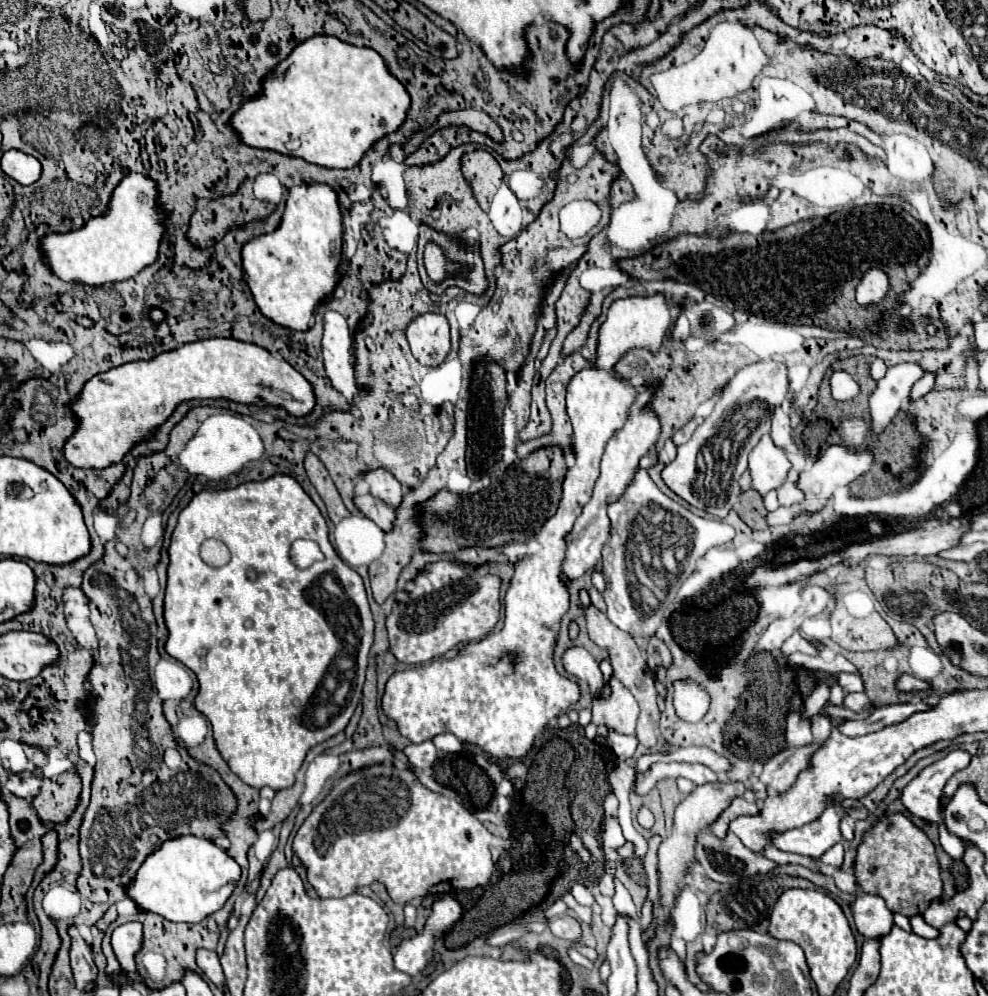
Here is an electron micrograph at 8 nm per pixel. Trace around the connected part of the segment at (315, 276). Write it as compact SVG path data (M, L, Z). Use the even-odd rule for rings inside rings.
M327 184L295 186L289 192L281 224L273 232L255 236L241 250L245 280L263 316L283 328L307 330L307 322L325 294L337 286L341 242L343 218L335 190Z

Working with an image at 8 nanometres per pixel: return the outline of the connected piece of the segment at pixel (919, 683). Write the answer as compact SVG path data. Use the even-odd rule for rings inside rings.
M901 674L895 682L897 690L899 692L919 692L919 690L929 690L931 684L921 680L921 678L915 678L913 674Z

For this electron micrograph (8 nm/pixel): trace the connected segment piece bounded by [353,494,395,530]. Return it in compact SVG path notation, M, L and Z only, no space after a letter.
M355 494L353 502L361 510L361 514L365 514L367 518L371 518L379 528L391 530L391 522L395 518L393 508L387 508L379 498L373 498L371 494L363 494L363 496Z

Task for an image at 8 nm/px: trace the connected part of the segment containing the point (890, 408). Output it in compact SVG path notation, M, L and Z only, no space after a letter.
M895 364L889 366L883 380L877 382L877 390L869 398L871 424L875 432L881 432L897 414L901 404L909 398L913 384L925 376L919 364Z

